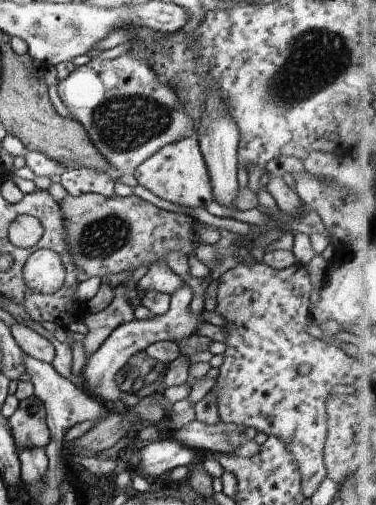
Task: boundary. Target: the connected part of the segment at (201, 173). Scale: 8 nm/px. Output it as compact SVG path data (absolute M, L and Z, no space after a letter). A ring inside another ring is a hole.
M196 136L163 146L133 172L138 184L172 204L204 206L213 196L211 178Z

